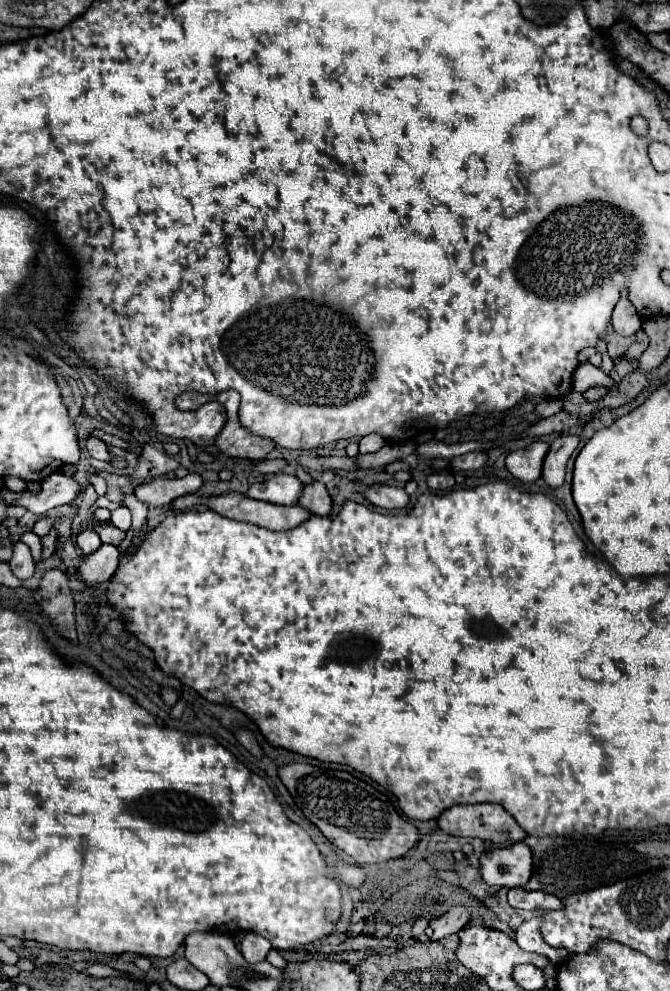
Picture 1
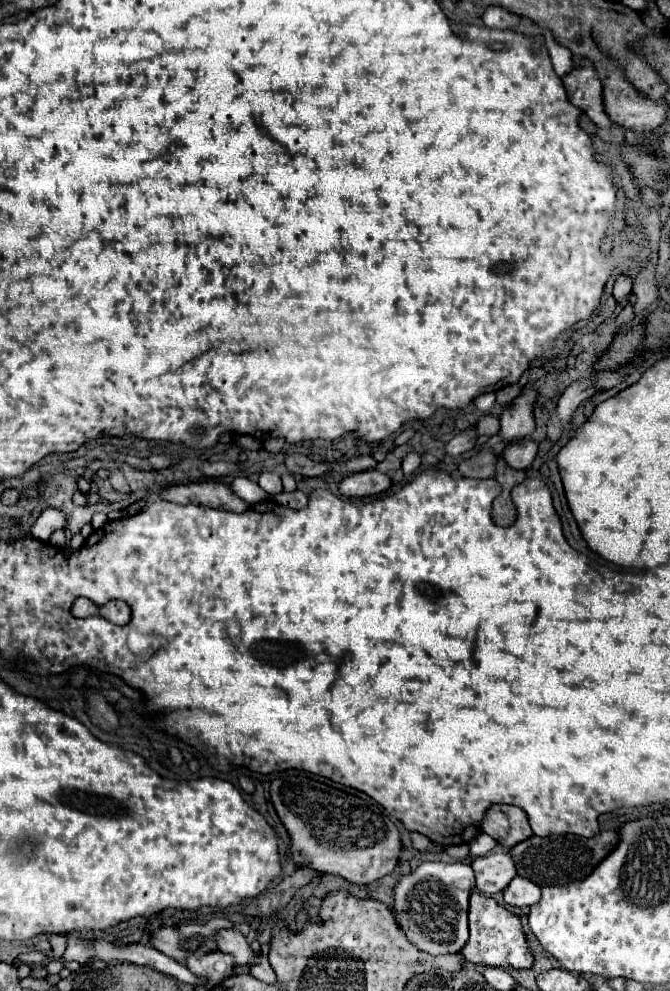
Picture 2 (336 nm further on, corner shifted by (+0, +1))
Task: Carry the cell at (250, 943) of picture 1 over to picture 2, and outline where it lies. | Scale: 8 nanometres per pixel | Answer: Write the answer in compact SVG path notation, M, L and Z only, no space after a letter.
M220 929L220 933L216 933L216 945L222 953L234 955L236 965L246 965L256 957L252 953L246 937L236 929Z

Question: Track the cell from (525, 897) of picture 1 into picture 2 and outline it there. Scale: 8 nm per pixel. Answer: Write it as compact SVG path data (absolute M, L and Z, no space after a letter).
M514 877L504 889L504 901L512 907L530 907L540 901L540 887L524 877Z

